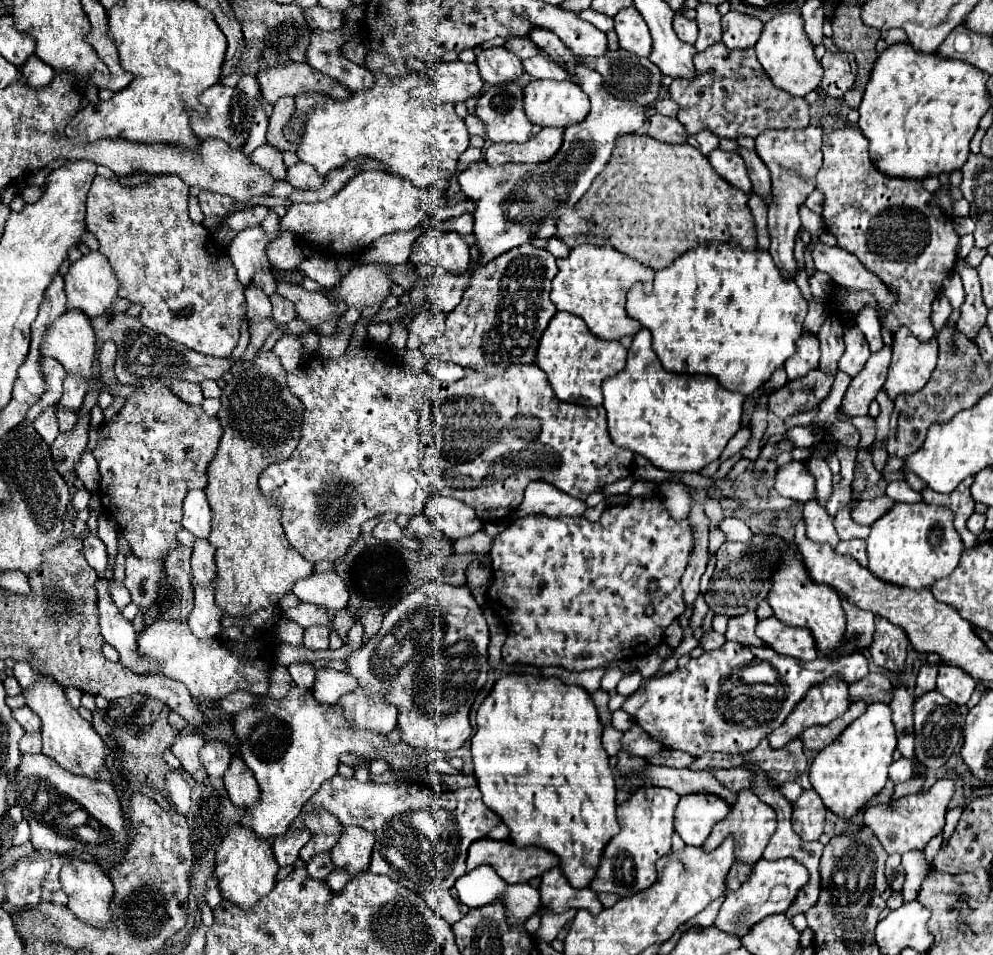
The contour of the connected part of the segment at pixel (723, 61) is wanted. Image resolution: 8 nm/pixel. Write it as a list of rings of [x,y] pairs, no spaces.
[[[718,41],[718,43],[710,45],[706,51],[694,55],[694,69],[696,69],[694,77],[690,77],[690,79],[678,77],[672,81],[672,85],[668,89],[672,99],[680,107],[678,121],[684,123],[684,127],[690,135],[696,135],[698,131],[708,129],[708,131],[716,133],[720,139],[738,139],[742,135],[756,139],[766,129],[802,129],[810,123],[810,103],[804,97],[790,97],[790,93],[776,87],[770,81],[770,77],[766,75],[766,71],[762,69],[762,65],[758,63],[752,47],[730,51],[730,49],[726,49],[726,45],[722,41]]]

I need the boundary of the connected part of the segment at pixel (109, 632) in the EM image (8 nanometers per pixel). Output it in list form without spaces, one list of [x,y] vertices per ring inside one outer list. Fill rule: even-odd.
[[[98,579],[98,611],[100,611],[100,629],[102,629],[102,637],[106,639],[106,643],[110,643],[118,653],[120,653],[120,663],[138,675],[156,675],[160,673],[160,665],[158,661],[154,661],[152,657],[142,657],[138,653],[136,647],[136,631],[132,627],[130,621],[126,621],[112,597],[110,597],[110,585],[106,579]]]

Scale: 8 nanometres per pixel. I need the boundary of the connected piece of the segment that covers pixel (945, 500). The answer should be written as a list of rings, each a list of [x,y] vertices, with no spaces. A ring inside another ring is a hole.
[[[966,479],[952,493],[936,493],[932,489],[924,489],[924,493],[922,493],[922,499],[926,503],[944,505],[944,507],[948,507],[948,509],[954,511],[954,515],[956,515],[954,527],[960,533],[960,537],[962,537],[962,541],[964,541],[966,547],[970,547],[970,545],[976,543],[976,537],[966,529],[966,521],[974,513],[974,499],[970,495],[970,485],[972,485],[972,479]]]

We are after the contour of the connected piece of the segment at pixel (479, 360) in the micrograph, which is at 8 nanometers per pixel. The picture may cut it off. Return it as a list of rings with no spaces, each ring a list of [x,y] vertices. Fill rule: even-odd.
[[[530,243],[514,247],[478,267],[462,301],[446,315],[444,335],[432,341],[434,357],[490,377],[506,373],[512,363],[534,363],[536,349],[526,351],[518,349],[518,345],[508,345],[508,327],[548,327],[556,313],[550,301],[550,281],[554,275],[554,255]]]

